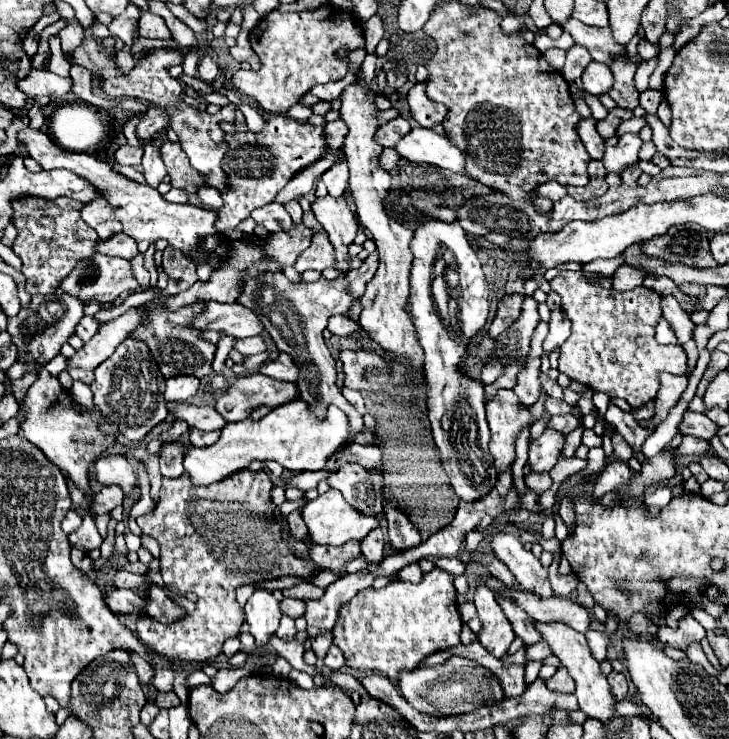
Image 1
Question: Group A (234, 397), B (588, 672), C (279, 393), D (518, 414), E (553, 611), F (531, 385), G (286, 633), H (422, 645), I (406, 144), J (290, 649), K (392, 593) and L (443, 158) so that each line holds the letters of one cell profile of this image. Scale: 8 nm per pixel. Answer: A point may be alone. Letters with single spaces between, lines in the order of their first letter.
A C
B
D
E
F
G
H K
I L
J

